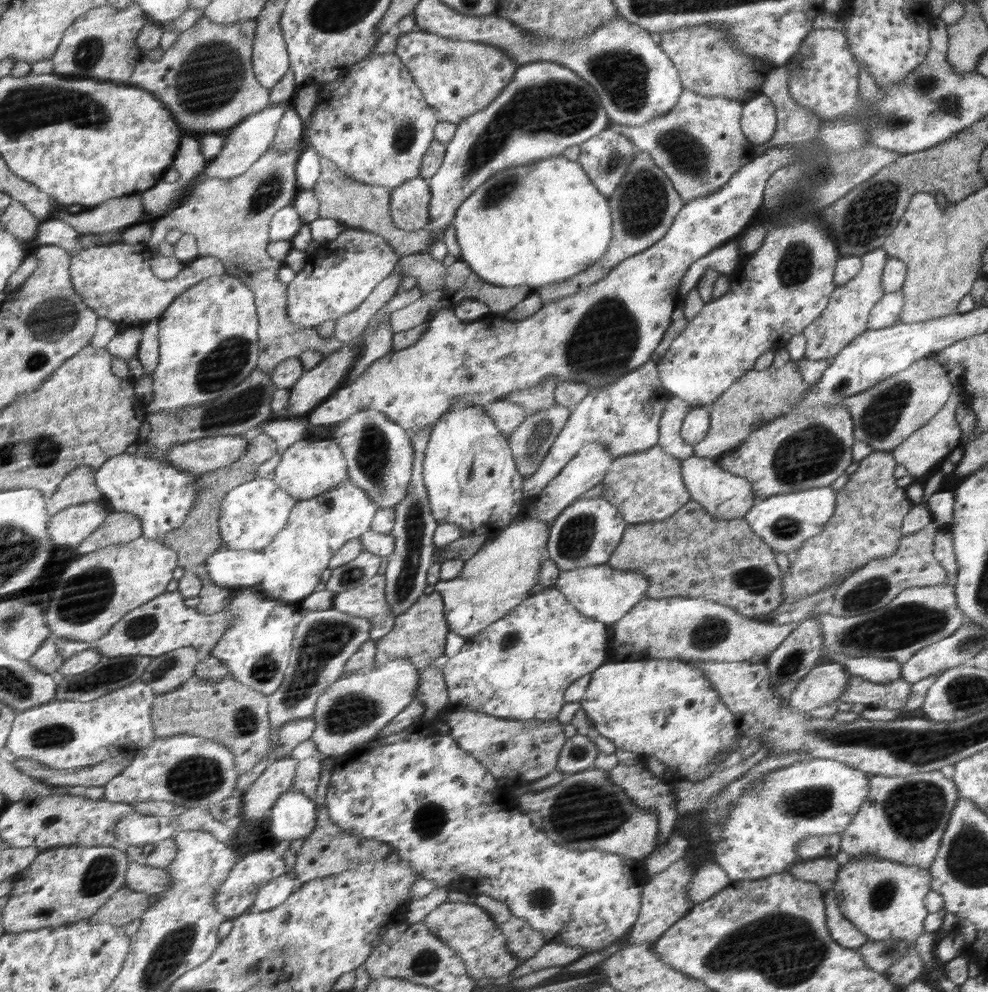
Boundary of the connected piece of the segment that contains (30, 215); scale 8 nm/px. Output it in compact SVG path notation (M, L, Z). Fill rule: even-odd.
M13 201L2 214L2 220L2 228L15 233L23 240L36 239L39 234L41 223L38 216L20 201Z

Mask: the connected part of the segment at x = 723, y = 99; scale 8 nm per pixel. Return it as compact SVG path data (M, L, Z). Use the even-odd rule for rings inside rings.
M684 90L680 104L644 125L624 125L612 123L620 132L628 136L636 149L650 153L660 169L667 173L676 191L680 192L684 204L704 197L728 183L746 163L758 156L740 130L744 102L726 96L703 96L693 90ZM746 146L746 148L742 148Z

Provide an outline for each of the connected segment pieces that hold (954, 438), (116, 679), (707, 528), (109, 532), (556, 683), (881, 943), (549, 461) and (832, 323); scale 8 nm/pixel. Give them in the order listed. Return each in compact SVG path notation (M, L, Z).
M956 394L948 401L946 406L942 408L930 422L924 424L923 428L908 436L904 443L893 451L893 457L896 461L896 466L904 464L907 467L907 473L915 480L926 475L950 456L955 448L961 443L961 429L956 421L955 412L957 409L958 398Z
M104 656L98 666L83 675L66 675L59 678L60 688L56 700L76 700L90 702L102 698L111 692L126 688L141 680L142 675L154 661L154 656Z
M692 500L664 520L628 525L607 564L616 570L633 570L647 574L650 586L644 598L696 597L728 605L742 615L754 618L763 617L785 604L784 573L776 563L771 545L751 528L744 517L718 520L702 505Z
M114 511L114 514L110 515L104 525L100 529L94 531L94 534L90 535L88 539L78 546L78 552L82 555L87 555L100 549L112 546L114 544L130 543L136 539L139 539L144 535L144 521L136 515L136 513L126 513Z
M545 587L542 592L530 594L507 616L488 625L472 639L465 639L458 654L448 660L442 673L452 711L482 712L510 720L548 721L556 718L564 706L564 692L571 684L606 662L608 628L604 621L584 616L556 587Z
M886 939L868 941L856 951L862 955L864 963L871 970L877 972L887 972L897 961L899 961L907 951L906 941L900 939Z
M650 359L632 372L616 381L588 391L571 412L563 431L556 436L546 459L533 476L523 480L523 496L538 497L585 447L592 443L600 444L615 460L616 457L648 451L659 442L659 422L668 400L673 396L664 388L660 380L657 362Z
M884 247L872 249L862 256L862 268L860 272L832 292L831 300L823 314L808 324L802 332L806 337L806 348L804 357L812 360L832 359L848 347L856 338L868 330L868 317L872 312L872 307L886 294L883 290L883 270L889 258Z

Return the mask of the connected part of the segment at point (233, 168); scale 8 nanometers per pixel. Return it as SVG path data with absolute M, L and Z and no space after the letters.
M291 100L282 103L271 103L263 111L248 116L248 119L239 124L238 128L233 128L226 135L226 146L220 152L220 156L211 160L210 166L207 168L208 177L222 178L222 180L232 180L238 178L242 174L248 172L256 160L271 148L271 144L275 138L276 131L279 128L279 122L283 119L284 112L288 110Z

